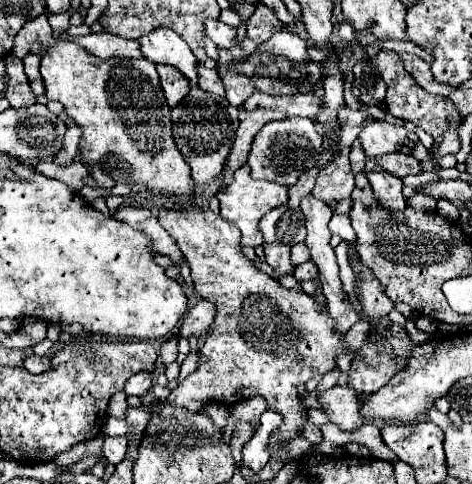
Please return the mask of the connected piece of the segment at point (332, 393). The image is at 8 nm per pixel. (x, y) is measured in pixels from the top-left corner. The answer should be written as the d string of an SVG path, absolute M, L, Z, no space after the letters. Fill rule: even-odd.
M331 387L319 395L319 407L329 415L329 421L333 421L341 431L355 431L363 425L361 413L359 413L359 397L351 387Z

